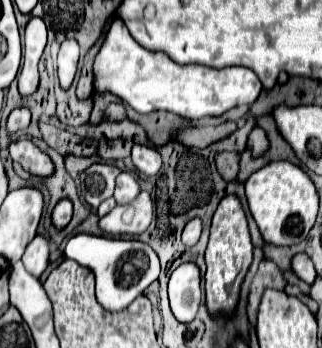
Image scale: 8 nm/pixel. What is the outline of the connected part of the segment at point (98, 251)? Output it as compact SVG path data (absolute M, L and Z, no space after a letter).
M77 234L65 246L65 256L89 268L97 280L97 300L105 310L117 312L129 306L143 290L159 278L159 258L151 246L139 240L115 240L93 234Z

